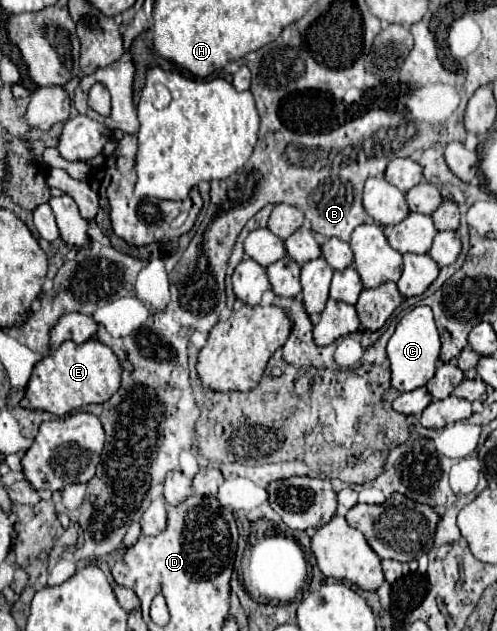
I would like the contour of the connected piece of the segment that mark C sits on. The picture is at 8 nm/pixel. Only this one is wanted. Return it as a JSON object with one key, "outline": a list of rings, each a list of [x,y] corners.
{"outline":[[[416,306],[412,312],[408,312],[396,326],[392,338],[388,340],[388,360],[390,360],[390,376],[392,376],[392,388],[398,392],[410,392],[420,386],[426,386],[426,382],[436,372],[436,362],[440,354],[440,338],[438,330],[432,318],[432,310],[428,306]]]}

